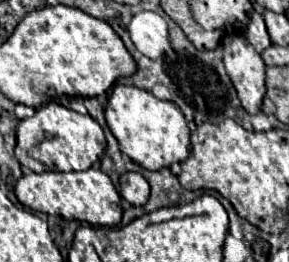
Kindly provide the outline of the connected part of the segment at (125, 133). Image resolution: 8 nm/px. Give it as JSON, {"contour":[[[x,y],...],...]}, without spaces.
{"contour":[[[116,84],[106,108],[106,124],[116,136],[120,150],[146,170],[160,170],[190,156],[190,128],[174,102],[158,100],[152,92]]]}

